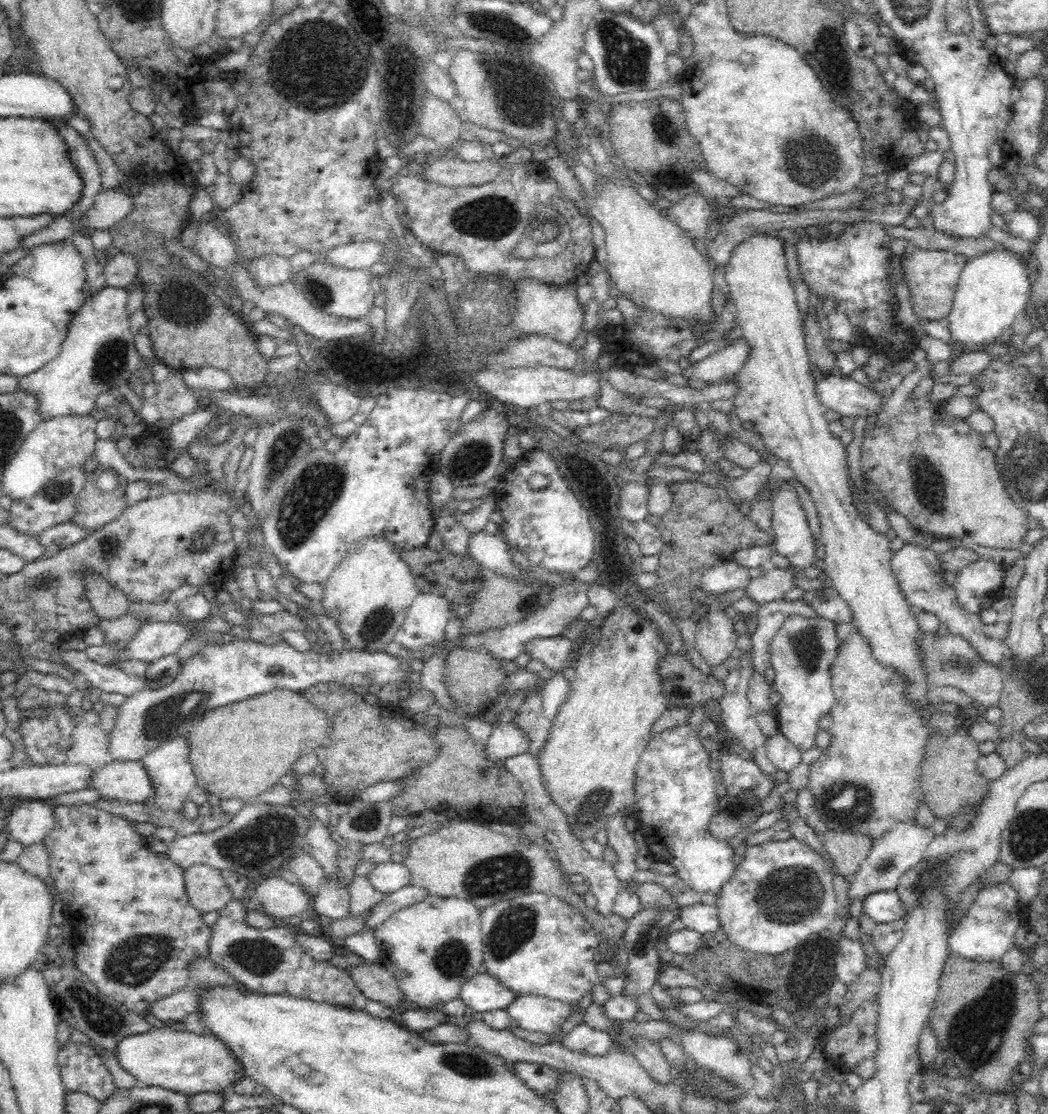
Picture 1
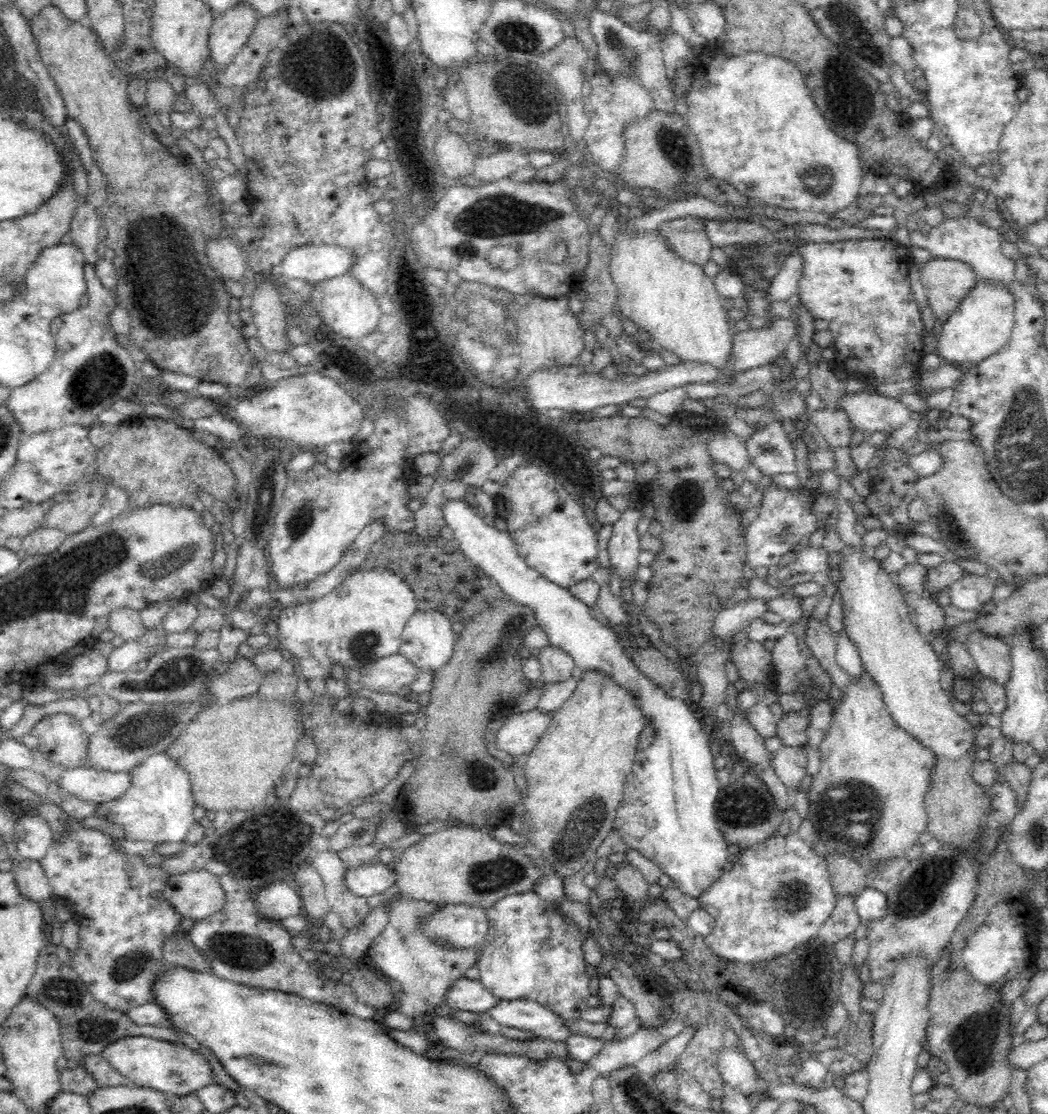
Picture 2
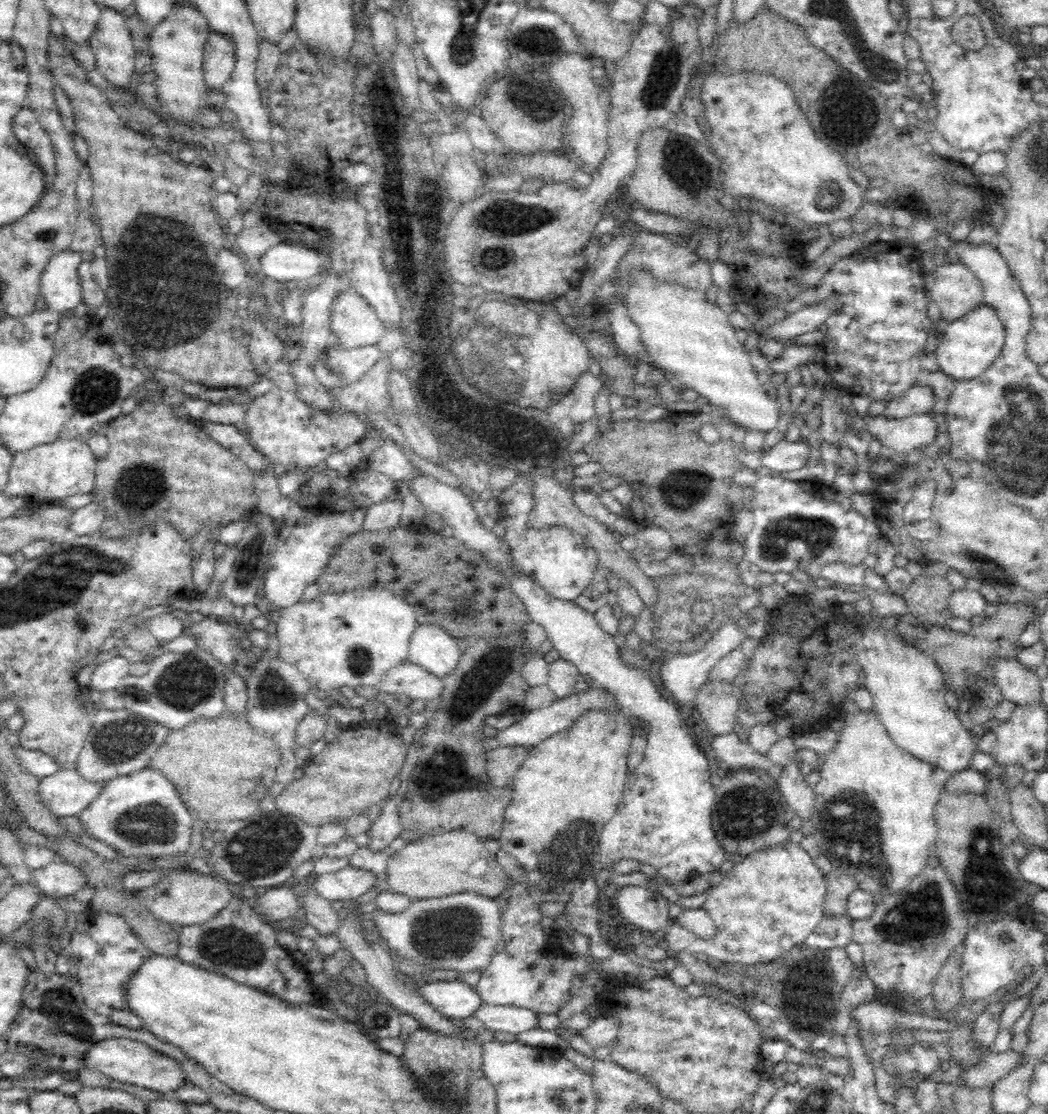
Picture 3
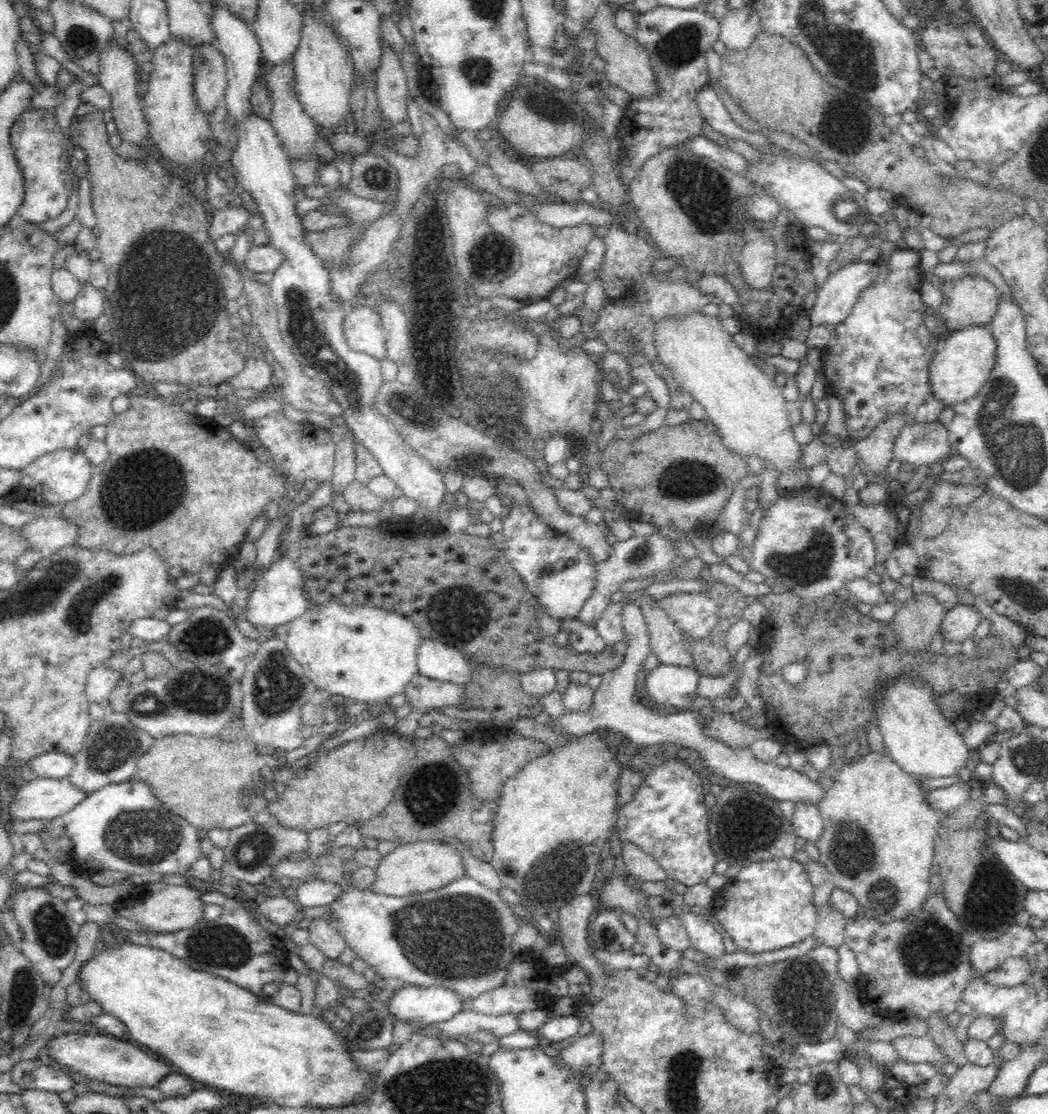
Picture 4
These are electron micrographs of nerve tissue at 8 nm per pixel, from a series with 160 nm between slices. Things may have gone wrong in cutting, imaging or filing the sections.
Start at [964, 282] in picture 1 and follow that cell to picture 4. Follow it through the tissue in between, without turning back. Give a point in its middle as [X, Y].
[965, 360]

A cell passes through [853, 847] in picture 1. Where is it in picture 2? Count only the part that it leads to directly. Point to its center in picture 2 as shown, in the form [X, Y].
[848, 879]

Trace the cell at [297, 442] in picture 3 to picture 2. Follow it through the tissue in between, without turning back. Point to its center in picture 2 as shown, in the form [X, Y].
[310, 410]

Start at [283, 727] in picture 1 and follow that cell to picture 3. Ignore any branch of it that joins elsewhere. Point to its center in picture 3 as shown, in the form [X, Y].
[222, 769]

